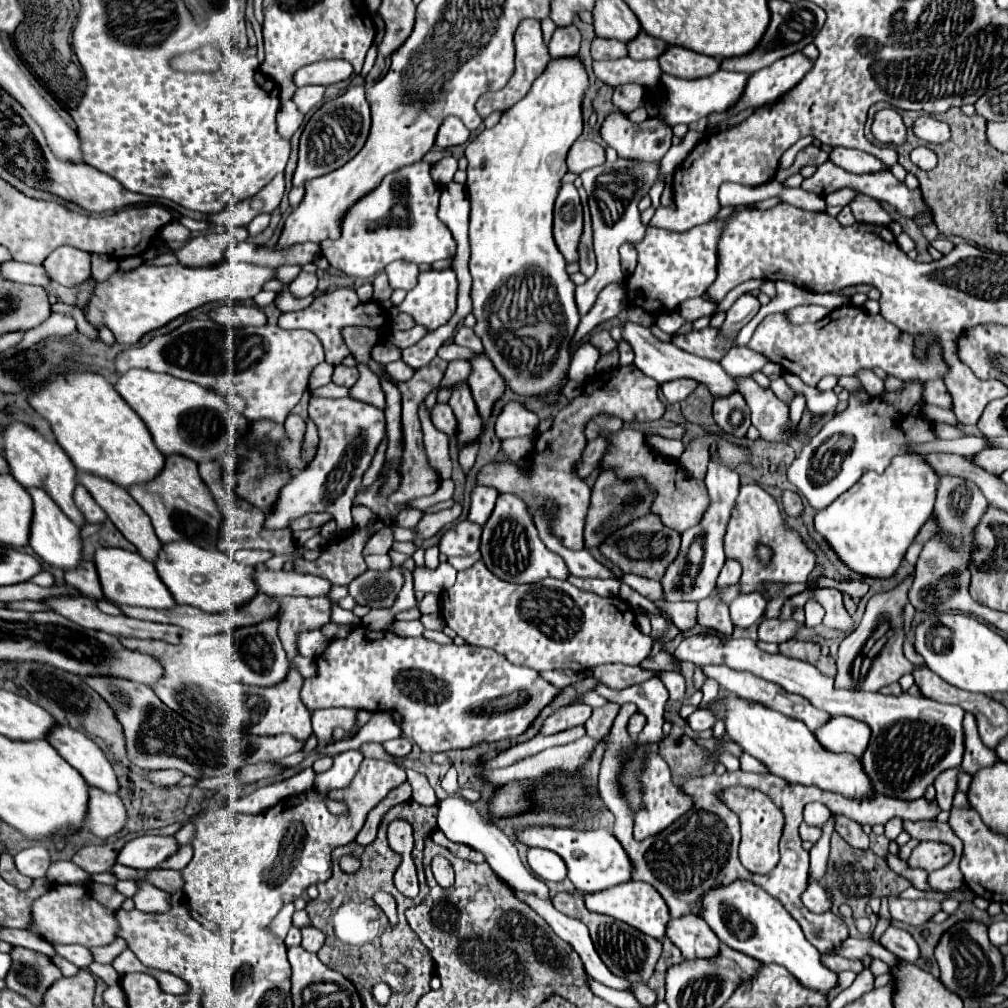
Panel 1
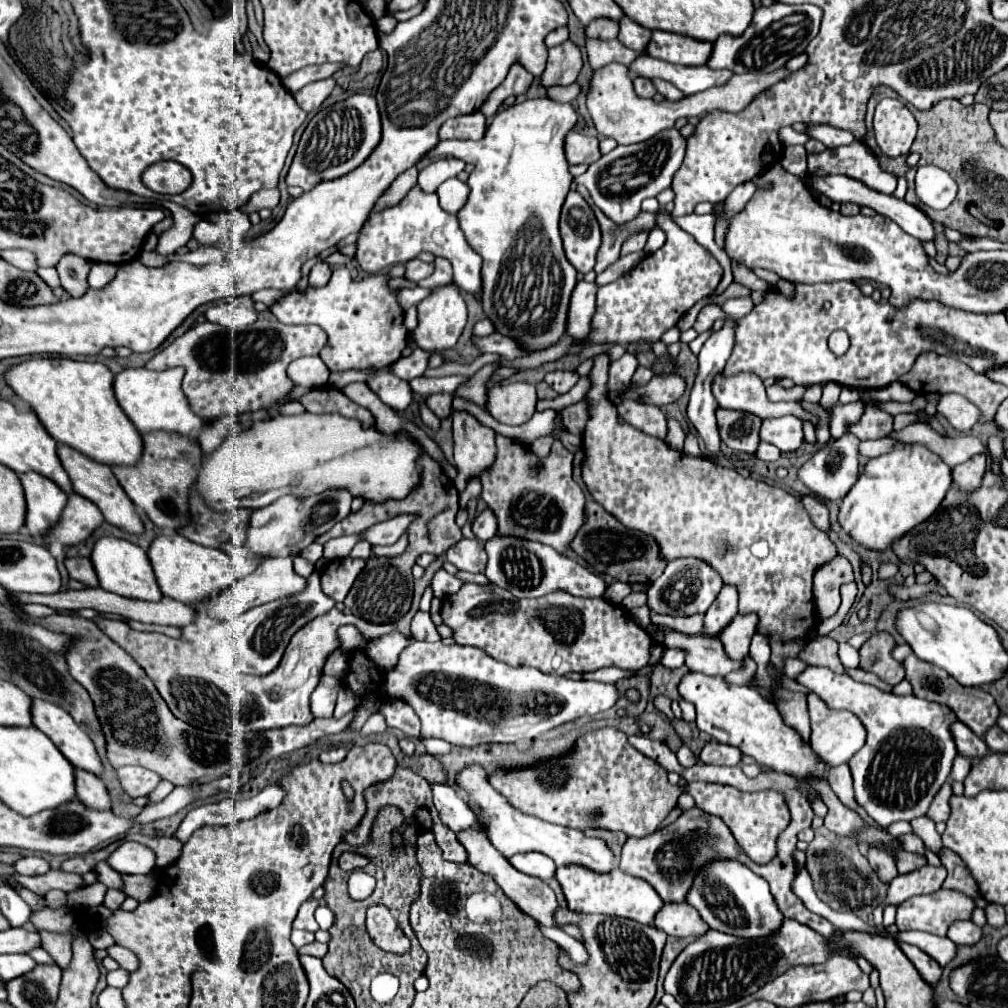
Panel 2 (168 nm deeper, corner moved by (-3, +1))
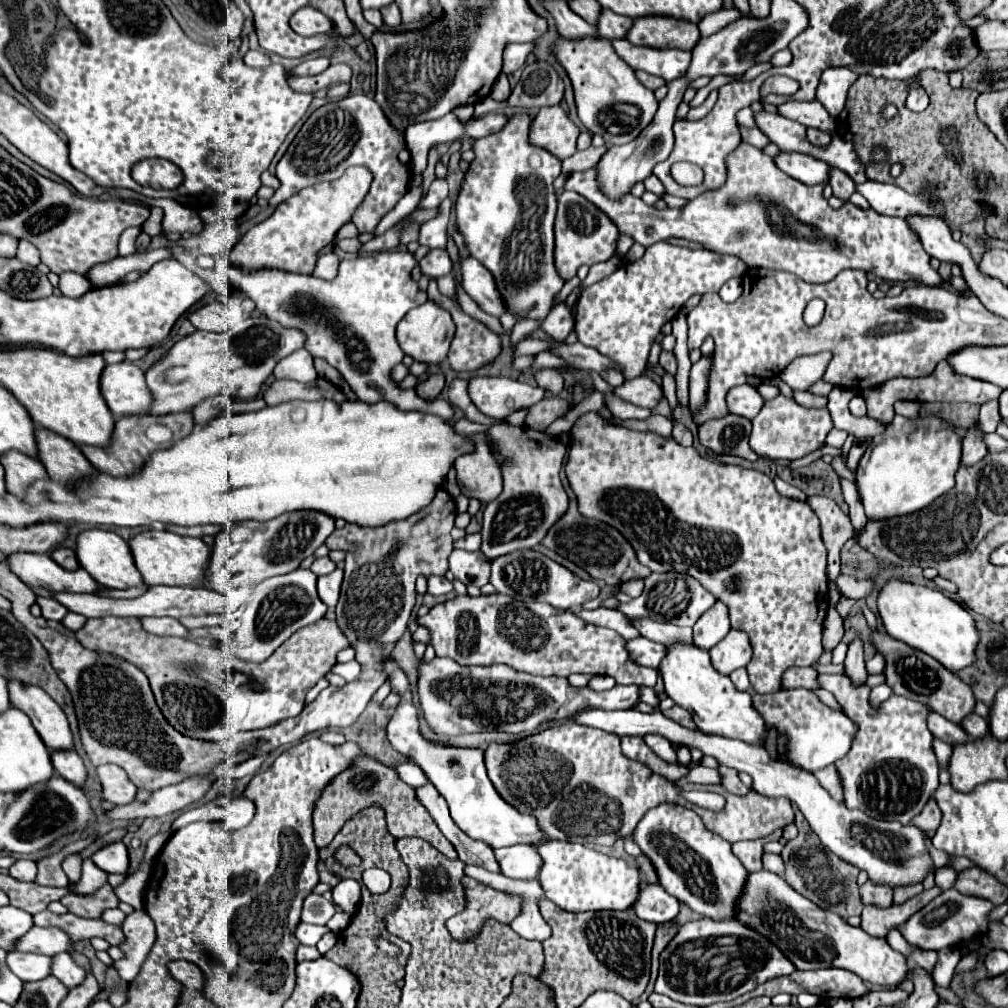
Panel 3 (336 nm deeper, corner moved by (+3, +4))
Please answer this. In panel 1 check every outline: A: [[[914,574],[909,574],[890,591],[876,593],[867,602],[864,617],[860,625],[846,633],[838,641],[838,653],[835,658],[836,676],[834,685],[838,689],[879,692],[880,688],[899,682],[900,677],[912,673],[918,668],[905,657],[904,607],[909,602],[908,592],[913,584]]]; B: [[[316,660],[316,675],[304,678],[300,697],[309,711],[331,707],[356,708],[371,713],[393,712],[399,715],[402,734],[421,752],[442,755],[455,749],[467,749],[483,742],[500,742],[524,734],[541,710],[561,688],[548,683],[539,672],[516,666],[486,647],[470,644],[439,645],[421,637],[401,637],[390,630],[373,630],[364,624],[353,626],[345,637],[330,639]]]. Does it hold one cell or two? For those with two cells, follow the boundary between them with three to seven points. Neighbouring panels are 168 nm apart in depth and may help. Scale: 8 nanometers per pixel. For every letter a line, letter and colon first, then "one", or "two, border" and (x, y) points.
A: one
B: one

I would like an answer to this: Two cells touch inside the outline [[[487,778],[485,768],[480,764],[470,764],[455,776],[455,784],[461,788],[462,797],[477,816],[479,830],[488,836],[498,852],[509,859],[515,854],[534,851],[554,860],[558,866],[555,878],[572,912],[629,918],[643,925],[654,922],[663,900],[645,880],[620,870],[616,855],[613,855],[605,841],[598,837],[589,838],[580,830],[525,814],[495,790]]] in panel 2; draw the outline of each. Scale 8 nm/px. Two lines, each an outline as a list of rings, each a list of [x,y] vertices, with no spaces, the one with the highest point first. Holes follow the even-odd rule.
[[[470,764],[455,776],[455,784],[461,788],[462,797],[477,816],[480,831],[488,836],[493,847],[505,858],[524,852],[541,852],[555,861],[555,865],[580,864],[597,873],[611,872],[618,868],[616,855],[613,855],[606,842],[600,838],[589,838],[584,832],[547,822],[538,816],[525,814],[513,807],[487,779],[487,771],[480,764]]]
[[[569,864],[558,866],[555,878],[572,912],[629,918],[645,925],[654,922],[655,915],[664,903],[649,883],[622,872],[619,867],[611,872],[597,873],[580,864]]]

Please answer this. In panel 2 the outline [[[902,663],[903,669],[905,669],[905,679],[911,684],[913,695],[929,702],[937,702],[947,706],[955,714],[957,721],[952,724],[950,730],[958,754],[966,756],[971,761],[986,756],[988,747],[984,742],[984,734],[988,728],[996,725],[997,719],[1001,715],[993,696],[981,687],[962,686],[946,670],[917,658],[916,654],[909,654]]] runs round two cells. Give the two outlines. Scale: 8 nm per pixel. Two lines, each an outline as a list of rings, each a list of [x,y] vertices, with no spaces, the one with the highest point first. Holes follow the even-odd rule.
[[[909,654],[902,663],[903,669],[905,669],[905,679],[911,684],[912,694],[917,698],[947,706],[955,714],[958,722],[965,724],[981,739],[984,739],[984,734],[988,728],[996,725],[1001,712],[993,696],[981,687],[962,686],[946,670],[917,658],[916,654]]]
[[[955,721],[955,723],[952,724],[952,727],[950,727],[950,730],[958,754],[966,756],[966,758],[973,761],[976,760],[976,758],[986,756],[986,753],[988,753],[988,747],[987,744],[985,744],[984,739],[977,736],[977,734],[971,731],[965,724]]]

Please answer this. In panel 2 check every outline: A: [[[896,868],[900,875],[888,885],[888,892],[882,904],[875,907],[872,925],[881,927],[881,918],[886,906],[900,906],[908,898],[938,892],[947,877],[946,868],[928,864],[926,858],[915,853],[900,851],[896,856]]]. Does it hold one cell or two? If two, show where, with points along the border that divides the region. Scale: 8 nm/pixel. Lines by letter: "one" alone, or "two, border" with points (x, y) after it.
A: two, border (927, 864), (913, 871), (900, 875)

